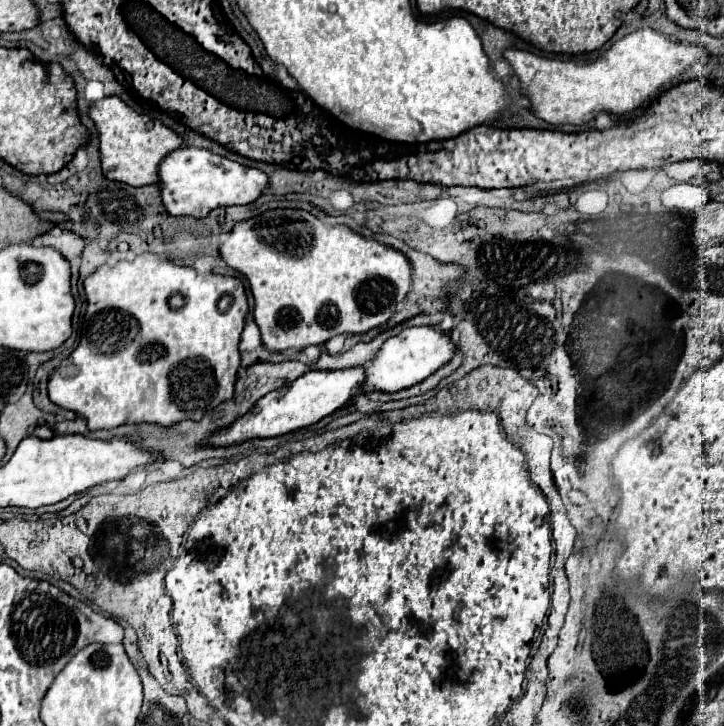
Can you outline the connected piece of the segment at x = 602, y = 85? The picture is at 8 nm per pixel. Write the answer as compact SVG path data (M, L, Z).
M642 28L620 38L594 60L550 60L516 48L508 48L504 52L506 62L512 66L526 98L532 104L532 114L554 126L580 126L594 120L600 112L608 112L612 116L630 114L644 102L658 98L664 90L676 84L678 76L686 68L694 62L706 60L708 56L708 52L702 52L694 44L674 44L650 28Z

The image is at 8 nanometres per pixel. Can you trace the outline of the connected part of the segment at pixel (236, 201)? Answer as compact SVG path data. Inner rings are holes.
M184 146L170 152L160 164L160 186L166 210L172 216L204 218L218 206L252 204L268 188L268 176L262 170L232 162L204 148Z

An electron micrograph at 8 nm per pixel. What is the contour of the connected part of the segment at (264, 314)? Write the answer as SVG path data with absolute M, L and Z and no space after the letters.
M268 210L256 218L238 222L220 248L222 260L244 274L254 294L254 320L260 326L262 342L270 350L304 350L310 344L324 344L336 334L362 334L388 322L410 288L410 260L376 240L368 240L348 226L328 226L304 210Z

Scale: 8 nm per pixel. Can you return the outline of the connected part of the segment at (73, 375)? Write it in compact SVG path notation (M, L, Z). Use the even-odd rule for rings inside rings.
M140 254L134 260L122 260L116 266L100 266L96 272L92 272L84 280L84 290L88 298L88 308L86 308L86 318L84 318L84 332L80 338L78 348L62 360L62 364L56 368L48 382L48 396L54 404L72 410L80 416L86 418L90 430L100 430L100 428L116 428L122 424L134 424L134 422L148 422L148 424L158 424L158 426L170 426L178 424L182 420L200 420L204 414L212 412L218 404L224 400L230 400L234 394L234 382L236 382L236 372L240 368L240 334L244 328L244 320L248 314L248 300L242 282L236 276L222 276L214 272L196 272L190 266L178 266L170 260L162 260L158 254Z

